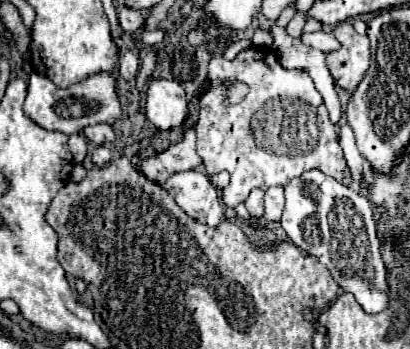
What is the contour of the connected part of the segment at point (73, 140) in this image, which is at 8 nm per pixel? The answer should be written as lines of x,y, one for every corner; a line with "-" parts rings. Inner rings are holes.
81,133
71,135
71,137
69,137
69,149
71,149
71,153
73,153
73,159
75,159
77,163
81,163
81,161
85,159
85,155
87,155
87,139
85,139

